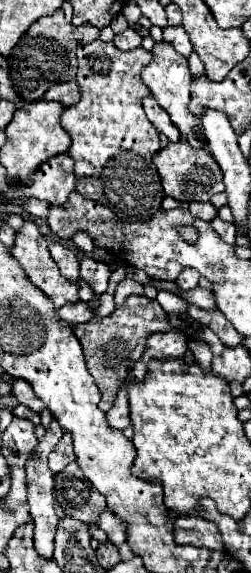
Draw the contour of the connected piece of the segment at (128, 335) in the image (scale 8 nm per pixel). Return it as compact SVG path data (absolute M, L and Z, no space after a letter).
M129 296L125 304L115 310L111 316L105 318L93 318L85 324L79 324L73 328L77 340L83 346L87 368L95 380L95 384L101 388L101 410L109 410L113 406L113 400L117 396L117 390L123 382L131 376L133 366L141 360L145 352L145 342L155 332L167 332L173 330L169 314L159 306L157 300L149 300L147 296Z

